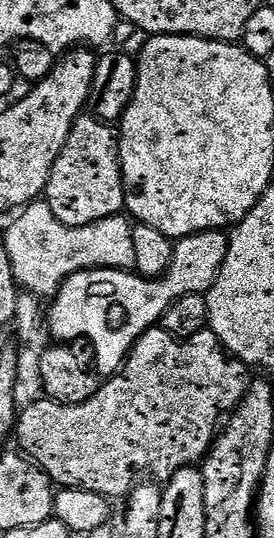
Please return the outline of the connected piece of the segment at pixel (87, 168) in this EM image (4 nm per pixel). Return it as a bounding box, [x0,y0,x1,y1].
[43,116,125,226]

